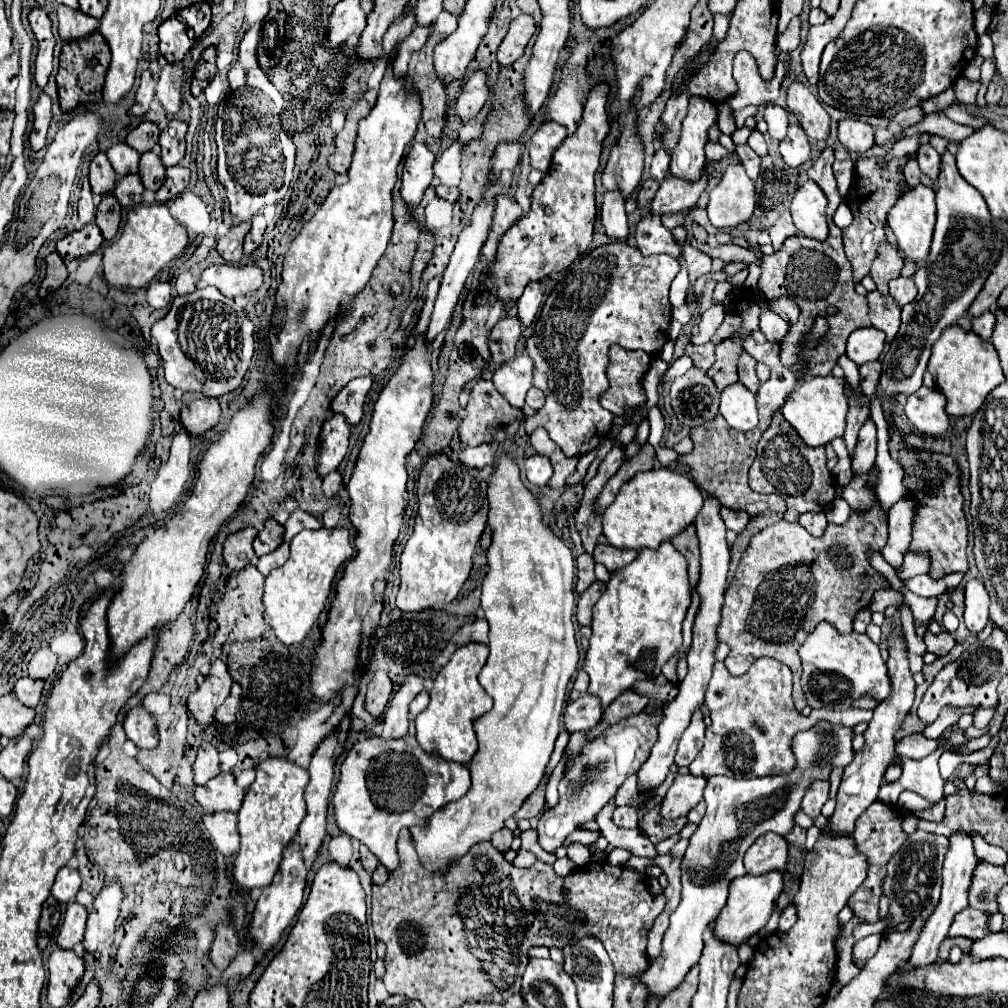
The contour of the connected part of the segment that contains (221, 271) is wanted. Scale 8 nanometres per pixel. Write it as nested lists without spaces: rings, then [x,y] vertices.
[[[211,264],[203,270],[201,278],[219,288],[225,296],[243,296],[251,290],[257,290],[263,284],[263,270],[255,264],[235,266],[235,264]]]

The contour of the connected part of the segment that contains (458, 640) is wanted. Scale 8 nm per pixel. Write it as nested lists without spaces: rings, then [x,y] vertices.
[[[475,620],[475,622],[465,624],[463,628],[459,628],[453,634],[451,642],[455,646],[465,646],[469,642],[483,642],[483,644],[487,644],[487,630],[489,630],[487,620]]]

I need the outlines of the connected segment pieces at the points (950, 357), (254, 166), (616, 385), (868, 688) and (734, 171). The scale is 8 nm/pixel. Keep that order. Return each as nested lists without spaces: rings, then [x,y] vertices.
[[[957,324],[947,328],[947,332],[943,332],[943,336],[939,336],[939,340],[933,344],[927,370],[935,378],[937,388],[945,394],[947,414],[951,416],[975,414],[981,408],[985,396],[1005,380],[993,344],[977,336],[973,330],[967,332]]]
[[[253,26],[239,44],[239,58],[229,70],[231,96],[219,104],[215,122],[215,142],[219,150],[217,178],[225,186],[231,214],[239,220],[251,220],[265,204],[279,202],[289,190],[295,166],[295,144],[285,134],[279,118],[285,100],[261,70],[257,62],[257,44],[259,26]]]
[[[613,344],[609,350],[607,378],[609,388],[601,396],[601,406],[623,416],[623,408],[635,408],[645,404],[645,394],[641,390],[641,376],[649,370],[651,356],[643,350],[625,350]]]
[[[819,622],[817,628],[801,644],[799,658],[803,664],[803,694],[807,706],[813,710],[847,710],[861,696],[885,700],[891,694],[887,666],[879,654],[879,646],[867,634],[839,634],[829,622]]]
[[[729,164],[709,196],[707,214],[715,228],[737,228],[755,210],[755,186],[741,164]]]

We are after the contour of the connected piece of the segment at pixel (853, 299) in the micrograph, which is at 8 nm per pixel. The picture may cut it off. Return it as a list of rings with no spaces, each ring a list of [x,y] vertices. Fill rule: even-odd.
[[[825,148],[821,152],[821,158],[815,160],[815,164],[807,170],[809,178],[813,182],[817,182],[819,188],[829,198],[829,208],[827,208],[827,216],[829,216],[829,222],[831,222],[829,238],[823,240],[823,242],[815,240],[815,242],[809,242],[809,244],[807,242],[805,244],[797,244],[797,236],[787,238],[785,244],[777,252],[773,252],[771,256],[763,258],[761,278],[759,278],[759,290],[765,294],[767,300],[775,300],[775,298],[787,294],[799,304],[799,308],[801,308],[799,320],[797,320],[797,324],[793,324],[789,328],[789,334],[781,342],[781,362],[785,366],[803,364],[803,370],[805,370],[803,374],[811,374],[811,376],[827,376],[827,374],[831,374],[833,366],[837,364],[837,358],[845,352],[845,342],[847,342],[849,334],[853,330],[861,328],[861,326],[869,326],[871,324],[869,318],[867,318],[867,298],[859,296],[853,290],[853,284],[855,284],[853,282],[853,270],[851,270],[851,264],[849,264],[849,260],[845,256],[845,250],[843,250],[841,230],[831,220],[833,212],[843,202],[843,196],[837,190],[837,180],[833,176],[831,164],[833,164],[833,150]],[[831,306],[837,306],[841,310],[835,312],[835,314],[829,314],[827,308],[831,308]],[[815,316],[825,316],[829,320],[831,328],[829,328],[827,336],[817,344],[817,348],[813,352],[801,354],[801,352],[797,352],[797,344],[811,330]]]

